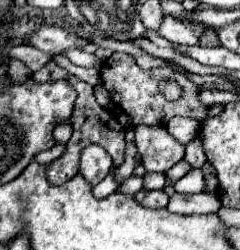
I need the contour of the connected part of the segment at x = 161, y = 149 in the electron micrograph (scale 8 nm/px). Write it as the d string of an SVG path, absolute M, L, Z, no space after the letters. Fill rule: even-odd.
M136 125L134 143L146 171L164 173L184 157L184 145L176 143L174 137L166 131L166 127Z

